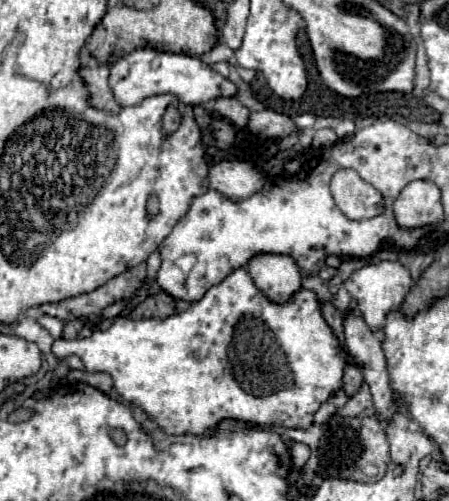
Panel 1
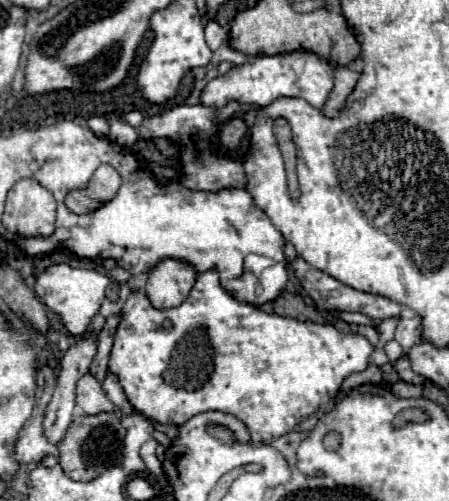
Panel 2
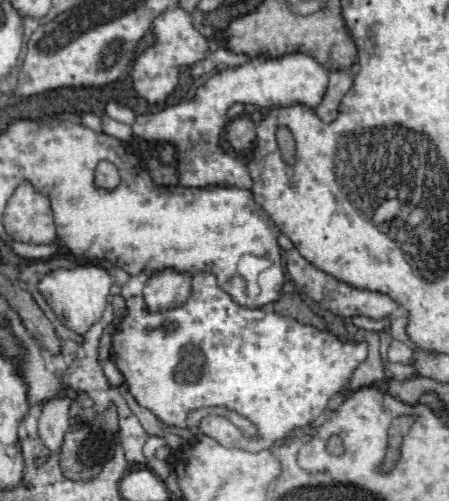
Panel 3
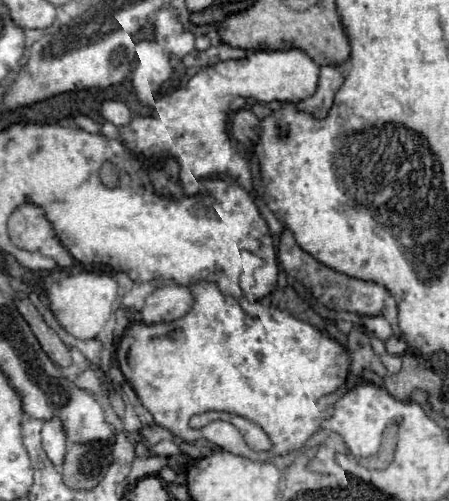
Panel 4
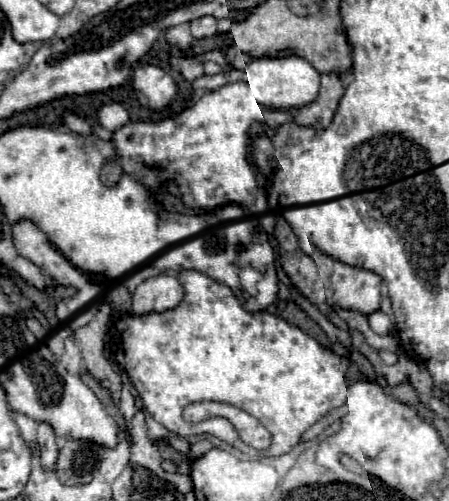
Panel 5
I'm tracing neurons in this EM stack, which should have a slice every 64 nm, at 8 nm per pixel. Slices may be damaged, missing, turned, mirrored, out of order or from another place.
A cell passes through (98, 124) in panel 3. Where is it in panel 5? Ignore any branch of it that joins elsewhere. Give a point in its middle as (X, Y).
(76, 123)

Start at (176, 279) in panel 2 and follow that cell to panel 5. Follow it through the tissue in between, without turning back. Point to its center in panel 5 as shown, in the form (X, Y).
(157, 295)

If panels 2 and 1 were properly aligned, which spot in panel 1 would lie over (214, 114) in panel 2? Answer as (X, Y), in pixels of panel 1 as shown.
(234, 114)

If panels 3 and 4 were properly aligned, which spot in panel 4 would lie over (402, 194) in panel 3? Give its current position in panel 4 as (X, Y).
(398, 187)

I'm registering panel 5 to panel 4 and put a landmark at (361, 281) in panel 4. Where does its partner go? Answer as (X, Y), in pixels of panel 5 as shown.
(359, 272)

